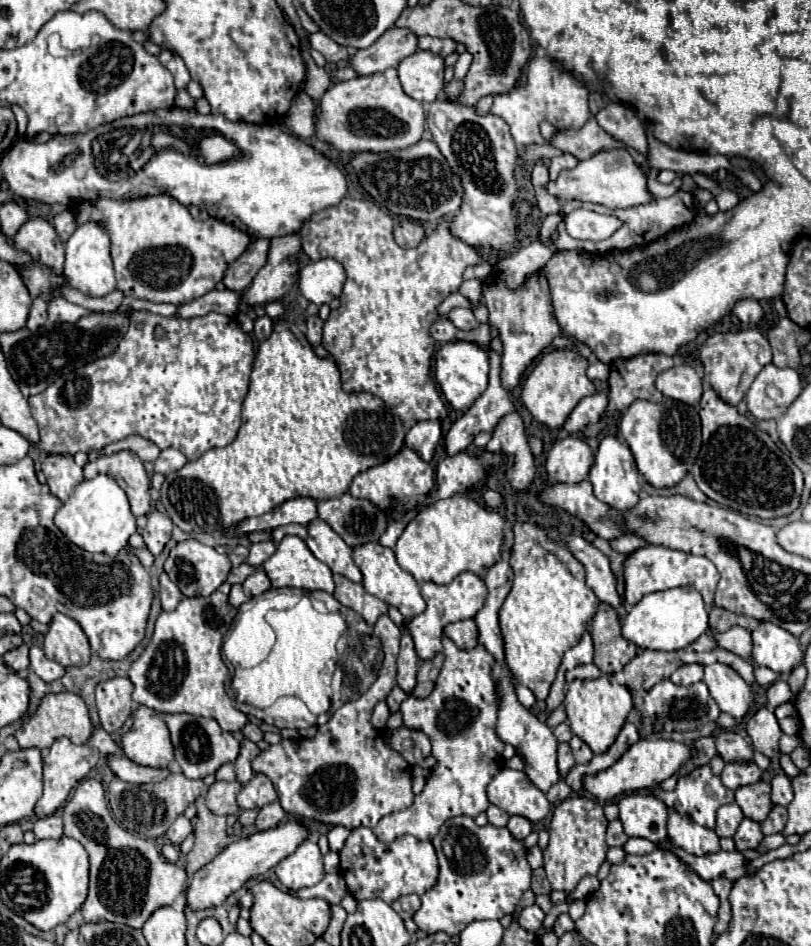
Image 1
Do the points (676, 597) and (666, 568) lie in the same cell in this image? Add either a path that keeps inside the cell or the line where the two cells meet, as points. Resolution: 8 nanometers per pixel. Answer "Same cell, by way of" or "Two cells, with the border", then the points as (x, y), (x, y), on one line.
Two cells, with the border (628, 611), (647, 594), (681, 586), (691, 586), (691, 588), (698, 590), (698, 593), (701, 593), (703, 597), (706, 607), (709, 608)

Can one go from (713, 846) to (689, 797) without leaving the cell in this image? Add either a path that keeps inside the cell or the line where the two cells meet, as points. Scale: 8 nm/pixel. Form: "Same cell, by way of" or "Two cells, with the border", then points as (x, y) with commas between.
Two cells, with the border (669, 809), (676, 810), (679, 814), (689, 815), (701, 826), (714, 829)

